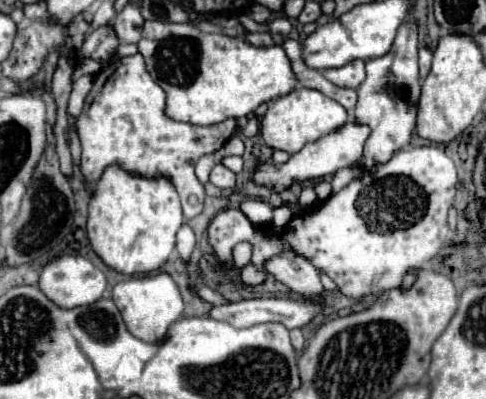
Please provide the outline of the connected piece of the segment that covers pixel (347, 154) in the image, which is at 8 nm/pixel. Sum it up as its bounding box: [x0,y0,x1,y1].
[253,123,367,191]

